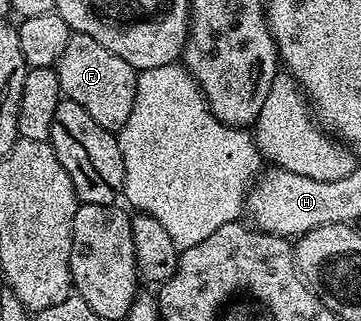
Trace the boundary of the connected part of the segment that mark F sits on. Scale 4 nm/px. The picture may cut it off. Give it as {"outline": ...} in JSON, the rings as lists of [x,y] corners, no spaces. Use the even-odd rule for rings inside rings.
{"outline":[[[72,32],[69,43],[61,55],[57,66],[59,74],[59,91],[66,100],[77,103],[93,115],[101,127],[117,131],[129,119],[137,99],[137,79],[139,73],[121,55],[101,47],[97,39],[84,33]]]}

